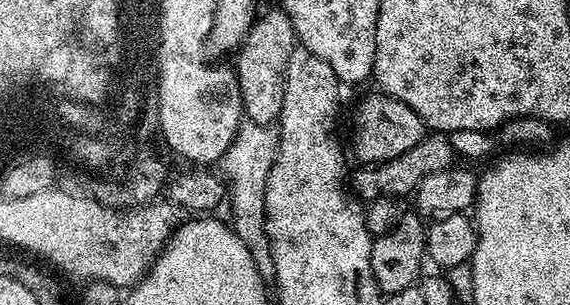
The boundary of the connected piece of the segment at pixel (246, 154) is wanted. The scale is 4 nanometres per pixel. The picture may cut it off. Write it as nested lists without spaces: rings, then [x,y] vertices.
[[[242,123],[219,161],[220,175],[231,189],[227,196],[227,208],[229,204],[230,210],[233,211],[231,227],[247,246],[261,279],[266,282],[273,280],[275,262],[271,258],[269,239],[265,233],[265,183],[277,157],[278,135],[278,129],[268,124]]]

